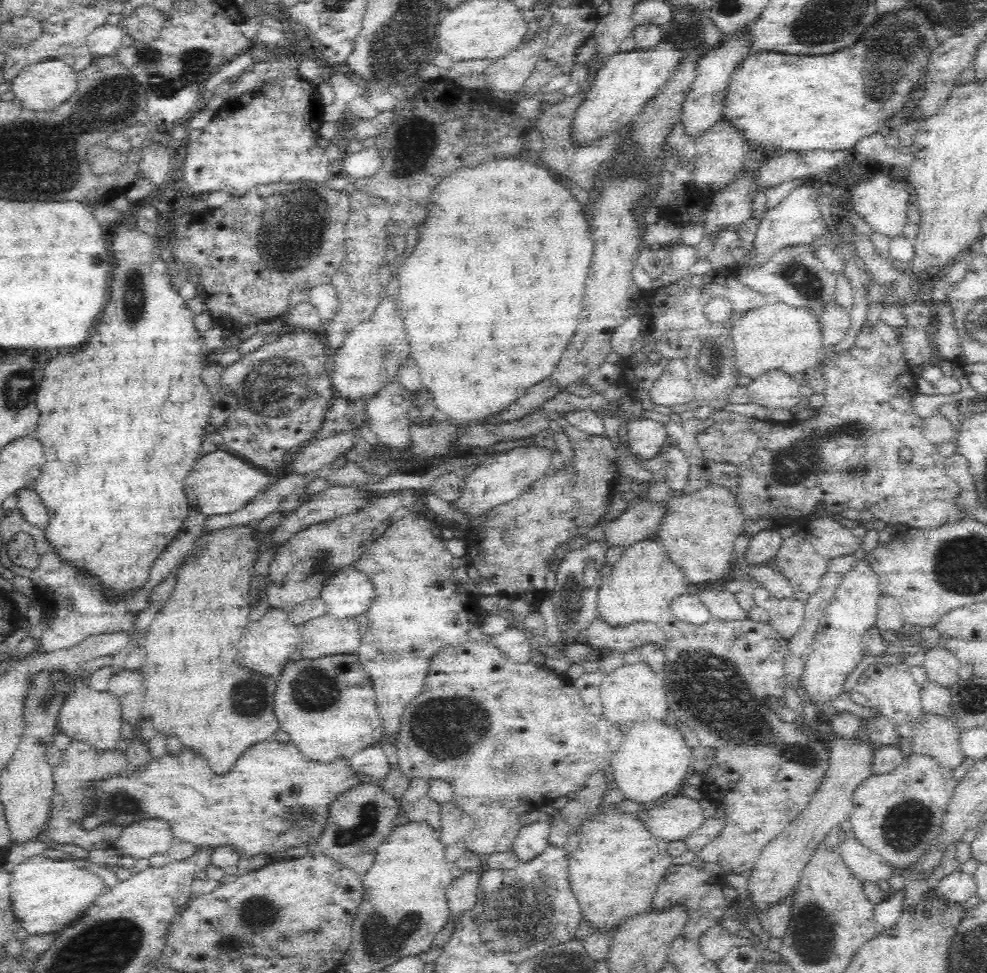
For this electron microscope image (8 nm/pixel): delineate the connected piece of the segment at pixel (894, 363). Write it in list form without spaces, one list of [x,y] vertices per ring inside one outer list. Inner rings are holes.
[[[882,320],[878,321],[876,326],[868,327],[867,325],[862,328],[860,334],[858,334],[854,346],[842,352],[840,357],[830,357],[826,358],[824,361],[824,378],[826,379],[825,389],[822,391],[824,394],[825,401],[823,402],[822,407],[820,408],[820,414],[808,422],[797,422],[792,420],[785,420],[778,418],[770,421],[760,421],[754,417],[747,417],[746,414],[738,414],[736,412],[731,412],[727,417],[734,421],[742,421],[749,425],[752,429],[752,432],[756,435],[757,438],[757,447],[753,449],[752,454],[744,462],[738,463],[737,465],[732,463],[723,463],[716,460],[707,459],[701,453],[700,447],[698,446],[696,435],[698,430],[704,428],[704,423],[702,420],[697,420],[692,418],[689,420],[679,421],[679,422],[670,422],[666,424],[666,429],[668,429],[668,434],[672,437],[672,444],[678,450],[683,452],[683,455],[688,458],[691,464],[689,472],[689,481],[688,484],[677,490],[675,496],[677,497],[688,497],[696,494],[696,492],[702,491],[708,486],[719,486],[723,488],[733,499],[737,499],[739,507],[743,507],[744,503],[751,503],[752,499],[756,499],[756,506],[746,506],[746,510],[740,510],[741,516],[744,517],[744,524],[741,530],[742,536],[746,538],[754,538],[756,534],[761,533],[764,530],[769,530],[768,522],[748,522],[748,516],[756,518],[756,516],[764,516],[764,518],[772,518],[774,524],[778,526],[786,526],[788,523],[795,522],[800,518],[809,518],[817,510],[826,510],[826,512],[833,512],[835,515],[838,515],[844,510],[859,510],[864,512],[868,510],[874,519],[883,520],[887,524],[904,524],[908,525],[911,528],[935,528],[944,524],[944,520],[960,520],[966,516],[960,516],[958,514],[958,508],[954,506],[958,494],[960,494],[960,486],[954,482],[946,473],[946,463],[944,463],[944,457],[938,451],[938,447],[935,444],[932,444],[926,440],[926,437],[923,433],[923,424],[924,419],[914,408],[914,398],[918,396],[918,385],[915,376],[913,376],[912,368],[908,366],[908,363],[903,357],[902,349],[900,345],[896,342],[895,339],[895,329],[892,326],[886,325]],[[902,448],[911,448],[913,452],[912,460],[904,461],[900,459],[900,450]]]

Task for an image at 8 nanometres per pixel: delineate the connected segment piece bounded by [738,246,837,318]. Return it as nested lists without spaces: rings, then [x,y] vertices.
[[[811,246],[782,248],[764,266],[756,270],[746,270],[738,278],[744,278],[740,280],[740,284],[766,294],[768,298],[776,296],[778,302],[804,306],[814,318],[822,316],[828,304],[836,304],[837,275],[824,267],[820,259],[812,253]]]

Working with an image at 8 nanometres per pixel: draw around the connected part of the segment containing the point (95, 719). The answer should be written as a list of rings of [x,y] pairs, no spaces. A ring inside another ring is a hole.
[[[78,679],[78,690],[66,700],[59,714],[59,727],[61,733],[67,736],[72,743],[78,743],[89,748],[96,754],[113,752],[123,747],[120,730],[124,724],[123,704],[117,696],[106,691],[95,691]]]

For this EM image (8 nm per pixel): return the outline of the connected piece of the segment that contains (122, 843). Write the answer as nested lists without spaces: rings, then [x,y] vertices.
[[[148,817],[125,826],[116,846],[124,856],[135,859],[166,855],[173,840],[172,825],[164,818]]]

